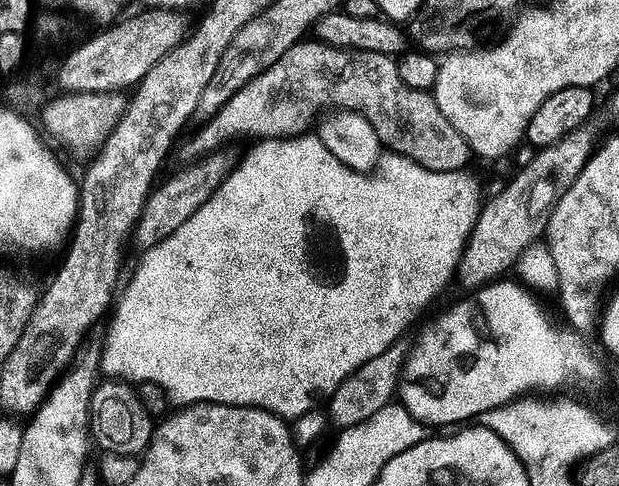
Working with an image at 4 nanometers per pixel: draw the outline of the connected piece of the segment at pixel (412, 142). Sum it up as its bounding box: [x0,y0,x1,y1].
[186,39,476,173]

